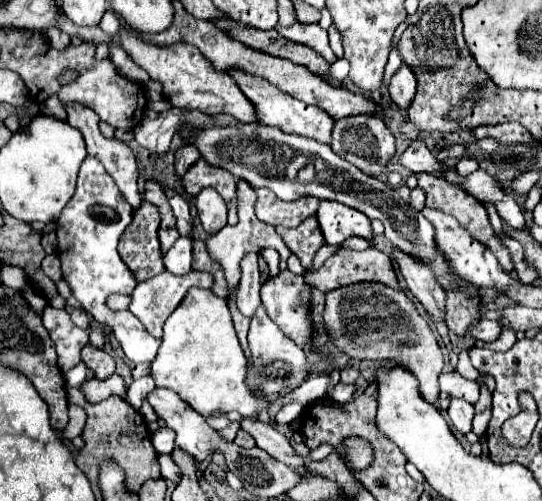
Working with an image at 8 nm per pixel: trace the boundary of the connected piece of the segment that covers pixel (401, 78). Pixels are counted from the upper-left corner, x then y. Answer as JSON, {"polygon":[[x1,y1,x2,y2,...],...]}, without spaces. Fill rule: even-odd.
{"polygon":[[401,65,391,81,389,81,389,93,391,93,391,99,397,107,401,109,407,109,411,105,411,99,415,97,415,87,417,87,417,81,415,81,415,73,411,71,409,65]]}

